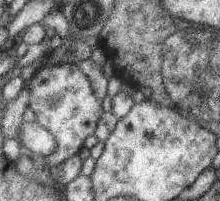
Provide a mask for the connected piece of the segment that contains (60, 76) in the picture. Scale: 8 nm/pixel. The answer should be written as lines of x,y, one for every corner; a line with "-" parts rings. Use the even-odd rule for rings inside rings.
79,63
44,65
31,77
29,84
27,107
32,109
37,122
47,128
57,143
56,151
45,157
45,165
48,168
58,166
78,154
86,137
94,135
98,119
103,113
102,101
94,93
90,79
80,70

